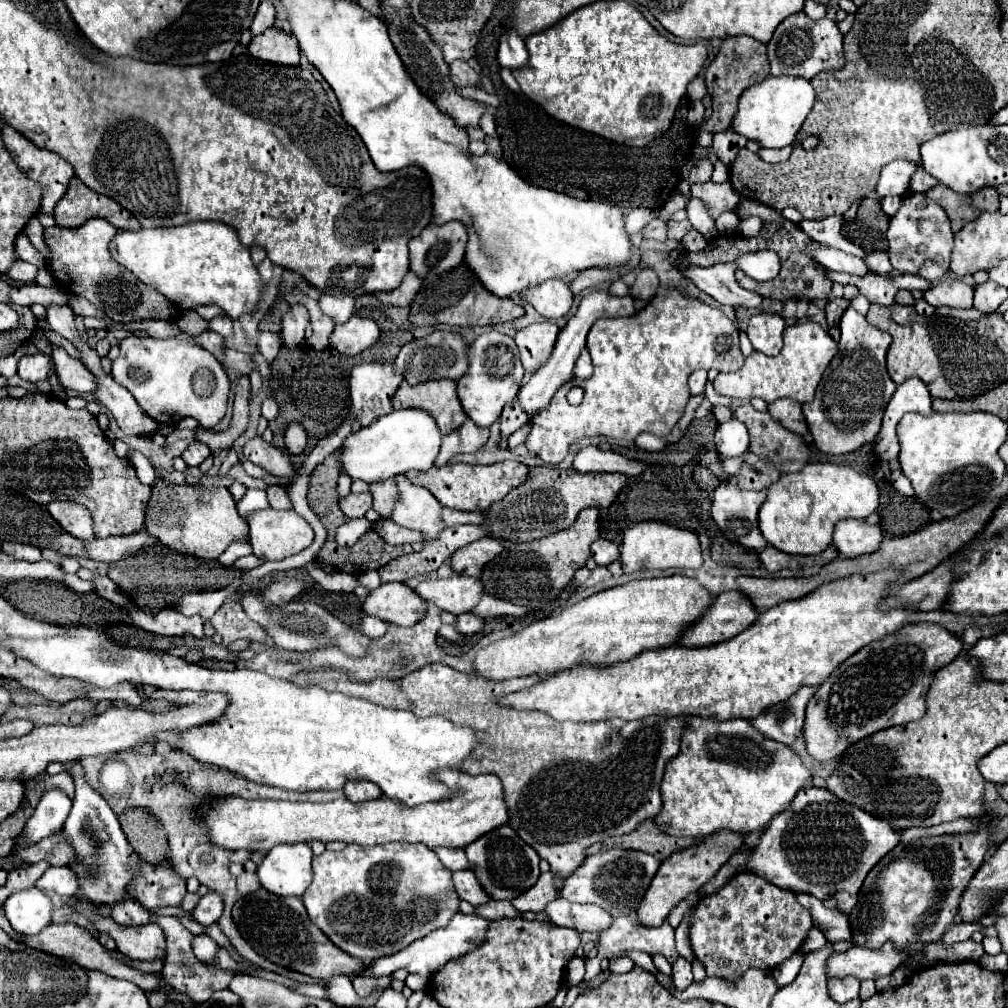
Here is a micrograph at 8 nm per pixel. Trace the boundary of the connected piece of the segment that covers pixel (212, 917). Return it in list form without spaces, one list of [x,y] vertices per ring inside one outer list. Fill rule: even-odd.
[[[209,891],[205,897],[201,897],[199,903],[197,903],[197,907],[191,911],[193,919],[197,923],[201,923],[203,927],[213,925],[221,917],[221,913],[223,913],[221,895],[219,893],[213,893],[213,891]]]

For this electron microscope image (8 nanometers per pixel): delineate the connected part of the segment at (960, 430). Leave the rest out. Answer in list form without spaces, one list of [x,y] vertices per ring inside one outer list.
[[[977,411],[921,417],[907,413],[897,425],[897,437],[901,443],[901,471],[911,481],[915,495],[925,507],[937,509],[945,517],[955,517],[985,501],[1005,475],[1005,463],[997,455],[997,449],[1007,439],[1007,423],[997,419],[997,415]]]

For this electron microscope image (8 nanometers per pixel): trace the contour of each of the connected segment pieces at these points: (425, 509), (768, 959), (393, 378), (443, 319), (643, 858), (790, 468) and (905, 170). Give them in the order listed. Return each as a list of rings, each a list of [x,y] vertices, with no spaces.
[[[397,475],[395,479],[399,485],[399,499],[391,519],[407,529],[423,533],[425,541],[439,539],[441,531],[445,529],[441,521],[441,503],[425,487],[411,485],[407,477]]]
[[[745,871],[721,891],[699,901],[693,911],[689,939],[707,977],[723,977],[735,983],[751,967],[771,971],[789,959],[799,951],[811,927],[811,913],[797,903],[795,893]]]
[[[365,363],[353,369],[349,379],[351,389],[351,415],[355,415],[363,427],[371,425],[377,417],[387,415],[393,411],[391,399],[395,397],[397,389],[401,385],[401,375],[395,375],[391,369],[391,363]]]
[[[461,263],[457,269],[443,273],[441,277],[429,277],[423,281],[423,289],[417,293],[415,303],[411,305],[409,321],[413,325],[457,325],[457,327],[485,327],[521,317],[525,311],[513,299],[501,299],[491,295],[481,281],[471,273],[471,269]]]
[[[609,849],[589,855],[581,867],[565,879],[561,897],[571,903],[595,903],[613,917],[629,915],[639,907],[653,875],[659,869],[659,863],[659,859],[631,849]]]
[[[745,403],[743,407],[739,407],[735,411],[735,417],[747,425],[749,429],[749,437],[751,437],[751,445],[749,445],[749,451],[755,453],[757,457],[761,457],[763,461],[769,461],[773,463],[781,475],[787,475],[787,473],[795,473],[795,471],[801,471],[807,463],[809,463],[809,447],[805,445],[803,437],[785,429],[783,425],[777,425],[769,413],[761,413],[761,411],[755,411],[749,403]]]
[[[899,159],[899,161],[891,161],[883,167],[879,183],[877,183],[877,193],[879,197],[887,197],[887,195],[905,195],[909,189],[909,181],[911,175],[919,169],[919,163],[907,161],[907,159]]]

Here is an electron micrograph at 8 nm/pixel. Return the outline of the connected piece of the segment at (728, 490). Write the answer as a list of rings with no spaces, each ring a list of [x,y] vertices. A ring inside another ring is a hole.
[[[731,477],[729,481],[723,481],[715,491],[713,491],[713,505],[711,505],[711,515],[715,519],[715,523],[721,527],[723,535],[729,541],[735,541],[743,547],[749,549],[763,549],[767,545],[765,537],[759,531],[759,523],[757,523],[757,511],[763,505],[767,497],[767,491],[745,491],[737,487],[737,477]]]

